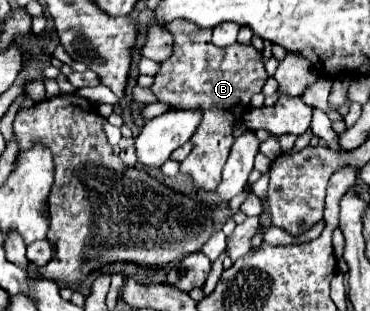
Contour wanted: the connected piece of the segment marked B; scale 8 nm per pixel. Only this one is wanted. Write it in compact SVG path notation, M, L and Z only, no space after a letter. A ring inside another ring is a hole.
M173 20L167 24L167 30L175 38L173 56L161 62L161 70L155 76L151 90L161 102L171 104L173 108L199 108L203 106L203 124L191 138L195 144L193 152L181 162L181 172L193 176L195 184L205 190L215 190L221 182L221 170L227 162L233 144L233 124L239 120L239 114L249 106L253 94L261 92L267 72L261 62L261 52L253 46L231 44L219 48L211 42L211 30L199 28L189 20Z

